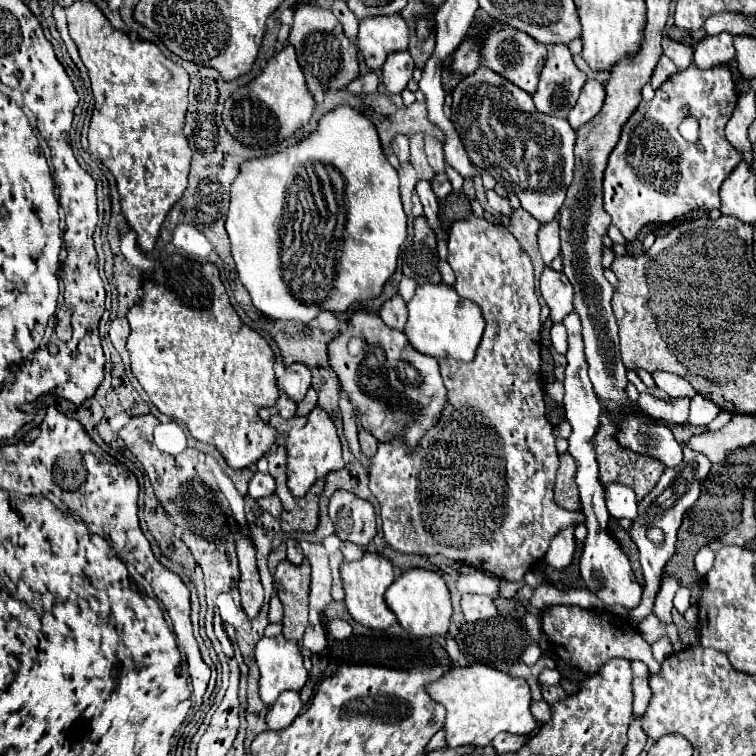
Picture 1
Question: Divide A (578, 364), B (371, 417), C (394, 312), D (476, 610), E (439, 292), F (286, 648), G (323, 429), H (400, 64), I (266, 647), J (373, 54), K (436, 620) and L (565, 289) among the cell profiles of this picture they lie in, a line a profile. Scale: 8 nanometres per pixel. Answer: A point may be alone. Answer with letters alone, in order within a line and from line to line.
A
B
C
D
E
F I
G
H
J
K
L

